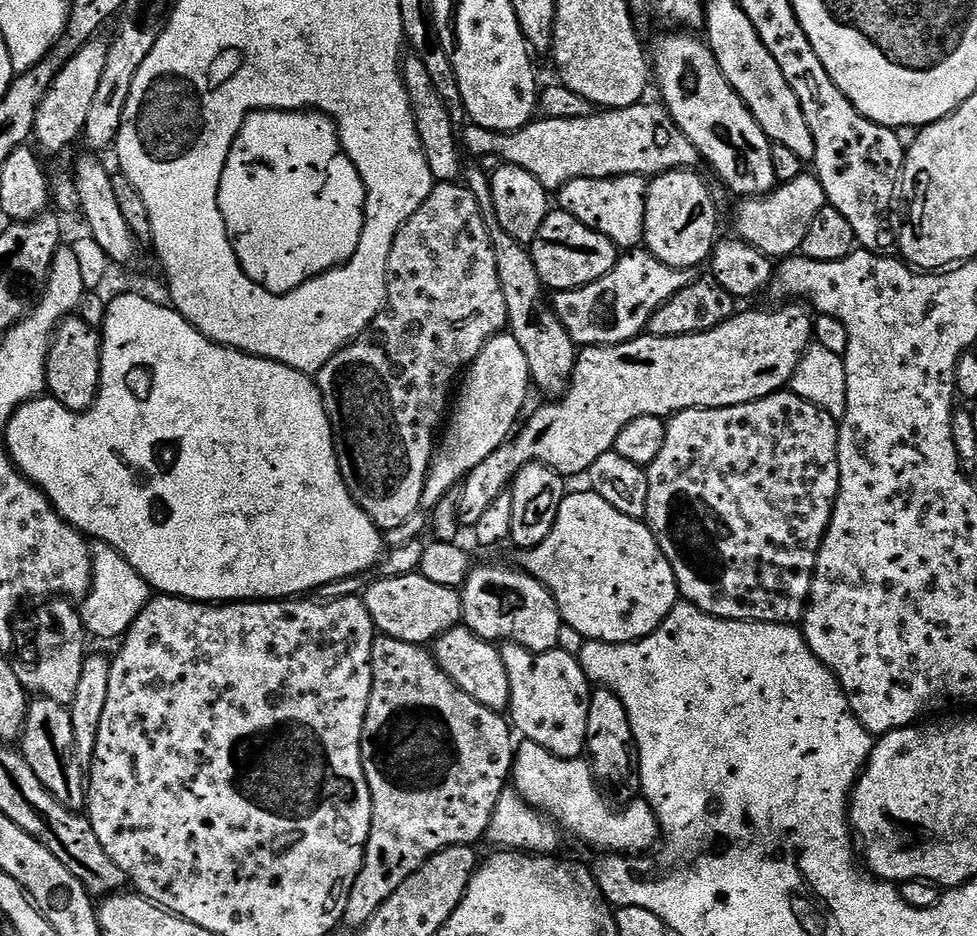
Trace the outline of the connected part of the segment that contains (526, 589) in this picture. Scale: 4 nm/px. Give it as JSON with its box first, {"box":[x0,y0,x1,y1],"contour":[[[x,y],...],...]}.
{"box":[460,564,562,652],"contour":[[[484,564],[473,567],[468,573],[464,587],[460,592],[462,602],[463,627],[469,628],[478,638],[503,642],[505,644],[517,644],[531,652],[550,652],[561,643],[560,628],[562,621],[560,611],[546,586],[535,580],[529,572],[519,567],[507,568],[504,564]]]}

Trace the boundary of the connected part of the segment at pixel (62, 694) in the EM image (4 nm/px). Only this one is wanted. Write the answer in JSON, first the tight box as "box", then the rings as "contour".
{"box":[12,598,86,706],"contour":[[[48,598],[37,604],[40,605],[33,612],[26,613],[24,617],[21,615],[14,624],[17,637],[32,636],[24,652],[24,660],[12,660],[14,674],[18,674],[18,682],[22,682],[33,697],[70,706],[74,702],[74,693],[78,691],[78,682],[82,679],[86,655],[84,623],[77,605],[71,599]]]}

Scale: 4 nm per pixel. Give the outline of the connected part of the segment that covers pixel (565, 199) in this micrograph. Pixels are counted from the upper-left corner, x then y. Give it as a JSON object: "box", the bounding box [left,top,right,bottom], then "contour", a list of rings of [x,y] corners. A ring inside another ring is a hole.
{"box":[559,176,648,250],"contour":[[[611,176],[610,178],[578,178],[559,189],[559,211],[574,214],[582,226],[606,234],[617,249],[632,250],[643,241],[644,215],[648,197],[648,180],[642,176]]]}

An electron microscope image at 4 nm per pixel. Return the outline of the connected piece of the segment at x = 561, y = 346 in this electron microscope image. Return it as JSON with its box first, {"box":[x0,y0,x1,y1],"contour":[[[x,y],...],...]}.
{"box":[462,163,578,398],"contour":[[[467,163],[463,167],[462,180],[465,187],[474,194],[474,198],[478,198],[478,210],[482,210],[482,218],[490,234],[494,262],[498,266],[498,282],[502,282],[502,298],[506,298],[507,331],[516,339],[518,346],[522,346],[522,354],[526,354],[526,366],[535,391],[537,388],[548,395],[545,397],[559,398],[572,381],[578,345],[573,342],[566,326],[562,326],[562,322],[553,312],[544,283],[538,274],[538,266],[534,266],[531,251],[514,238],[510,238],[506,230],[502,230],[502,222],[498,222],[494,214],[492,181],[487,169],[476,165],[479,163],[470,163],[472,164]]]}

